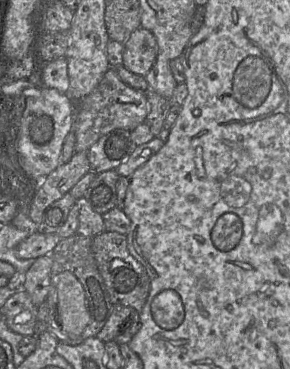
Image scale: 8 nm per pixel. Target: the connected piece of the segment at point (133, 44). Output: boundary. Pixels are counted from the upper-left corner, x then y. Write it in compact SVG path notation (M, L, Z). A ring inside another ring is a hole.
M142 27L133 31L124 43L123 66L145 77L156 61L158 45L154 35Z

